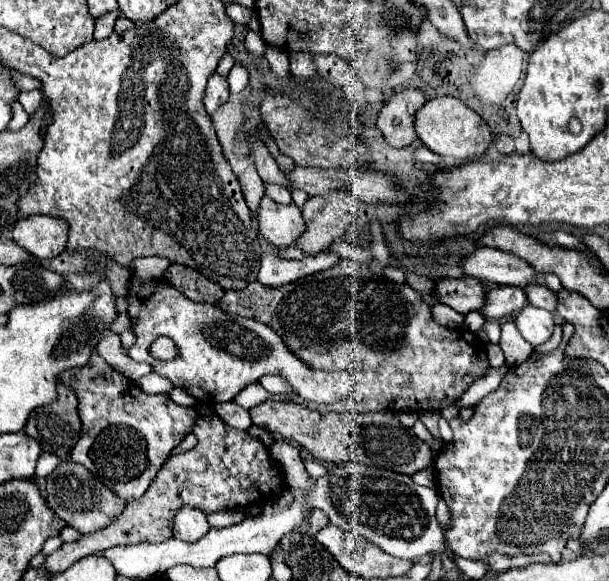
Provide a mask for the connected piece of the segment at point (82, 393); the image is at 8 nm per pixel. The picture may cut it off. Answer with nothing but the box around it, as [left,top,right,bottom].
[57,351,199,503]

